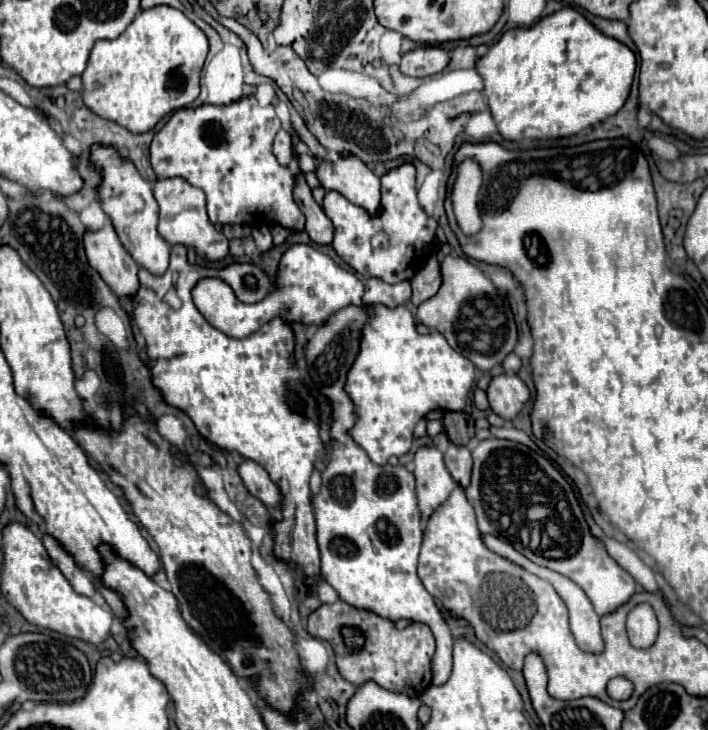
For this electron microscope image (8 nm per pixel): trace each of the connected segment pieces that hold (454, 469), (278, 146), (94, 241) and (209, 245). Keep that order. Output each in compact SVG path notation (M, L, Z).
M450 444L446 454L444 454L444 462L446 462L446 468L448 468L450 476L462 488L466 488L470 484L470 472L472 472L472 456L470 456L468 446Z
M280 130L276 134L274 140L274 156L282 166L292 166L294 164L294 150L292 150L292 142L290 142L290 132Z
M108 220L104 228L86 232L84 250L90 266L104 278L104 282L118 294L122 302L132 302L140 288L138 264L124 250L118 234Z
M166 178L154 182L154 196L160 206L160 222L158 232L170 244L184 244L186 248L194 248L208 262L224 260L228 254L228 238L218 232L206 214L206 196L200 188L192 186L184 178Z

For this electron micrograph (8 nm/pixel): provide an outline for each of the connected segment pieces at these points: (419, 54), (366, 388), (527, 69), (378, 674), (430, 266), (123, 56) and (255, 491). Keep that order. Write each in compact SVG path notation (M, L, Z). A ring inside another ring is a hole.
M426 46L426 48L416 48L412 52L406 52L400 60L400 72L406 76L432 76L438 74L446 68L448 64L448 52L438 48L438 46Z
M364 306L364 310L368 310L368 322L364 324L362 330L360 354L352 364L352 370L348 370L348 378L344 384L344 390L348 390L348 396L352 398L358 416L356 424L350 428L350 436L360 448L366 450L366 454L374 464L386 464L390 456L402 456L410 450L414 440L414 426L430 410L442 408L442 410L460 412L464 408L468 392L474 386L476 368L468 358L452 350L440 332L430 332L428 336L418 334L414 316L410 314L410 310L406 310L406 306L396 306L396 308Z
M566 6L540 18L528 28L510 28L476 62L476 72L484 78L484 96L498 132L504 140L520 142L524 138L560 138L574 136L580 130L614 116L626 102L636 72L636 56L630 48L598 32L580 12Z
M338 600L334 604L322 604L318 610L314 610L308 616L308 634L320 640L326 640L336 656L336 666L338 672L344 680L360 686L366 680L374 680L386 690L392 692L402 692L406 696L420 696L432 680L432 656L434 656L434 636L430 628L422 622L414 622L404 630L398 630L392 620L380 618L378 614L364 610L364 608L354 608L346 604L344 600ZM342 626L356 626L366 634L366 644L364 648L352 652L340 634Z
M430 256L424 268L410 282L412 282L412 304L414 306L420 306L424 300L432 298L442 284L436 256Z
M170 6L142 10L116 40L100 40L94 44L88 66L82 72L84 104L94 114L134 134L144 134L164 116L198 98L200 70L206 54L206 34L180 10Z
M244 460L238 466L238 474L240 474L244 486L248 488L248 492L252 496L256 496L262 504L266 504L266 506L278 506L280 504L280 490L270 480L268 472L260 464L256 464L252 460Z

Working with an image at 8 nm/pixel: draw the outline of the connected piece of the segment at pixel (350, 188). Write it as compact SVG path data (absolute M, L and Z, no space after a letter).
M344 156L334 164L322 162L316 176L326 192L336 190L368 214L380 214L380 178L356 156Z

